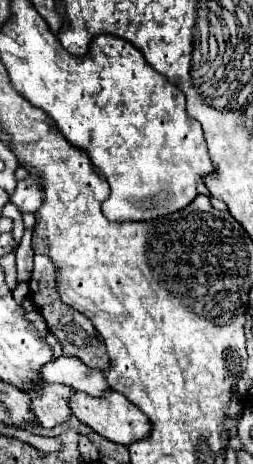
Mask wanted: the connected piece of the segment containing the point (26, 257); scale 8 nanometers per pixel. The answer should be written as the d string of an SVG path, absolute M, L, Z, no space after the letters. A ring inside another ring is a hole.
M26 229L24 235L22 235L22 241L20 241L20 247L16 251L16 265L18 265L18 281L28 281L30 279L30 271L32 271L32 257L34 257L34 251L32 251L32 229Z

